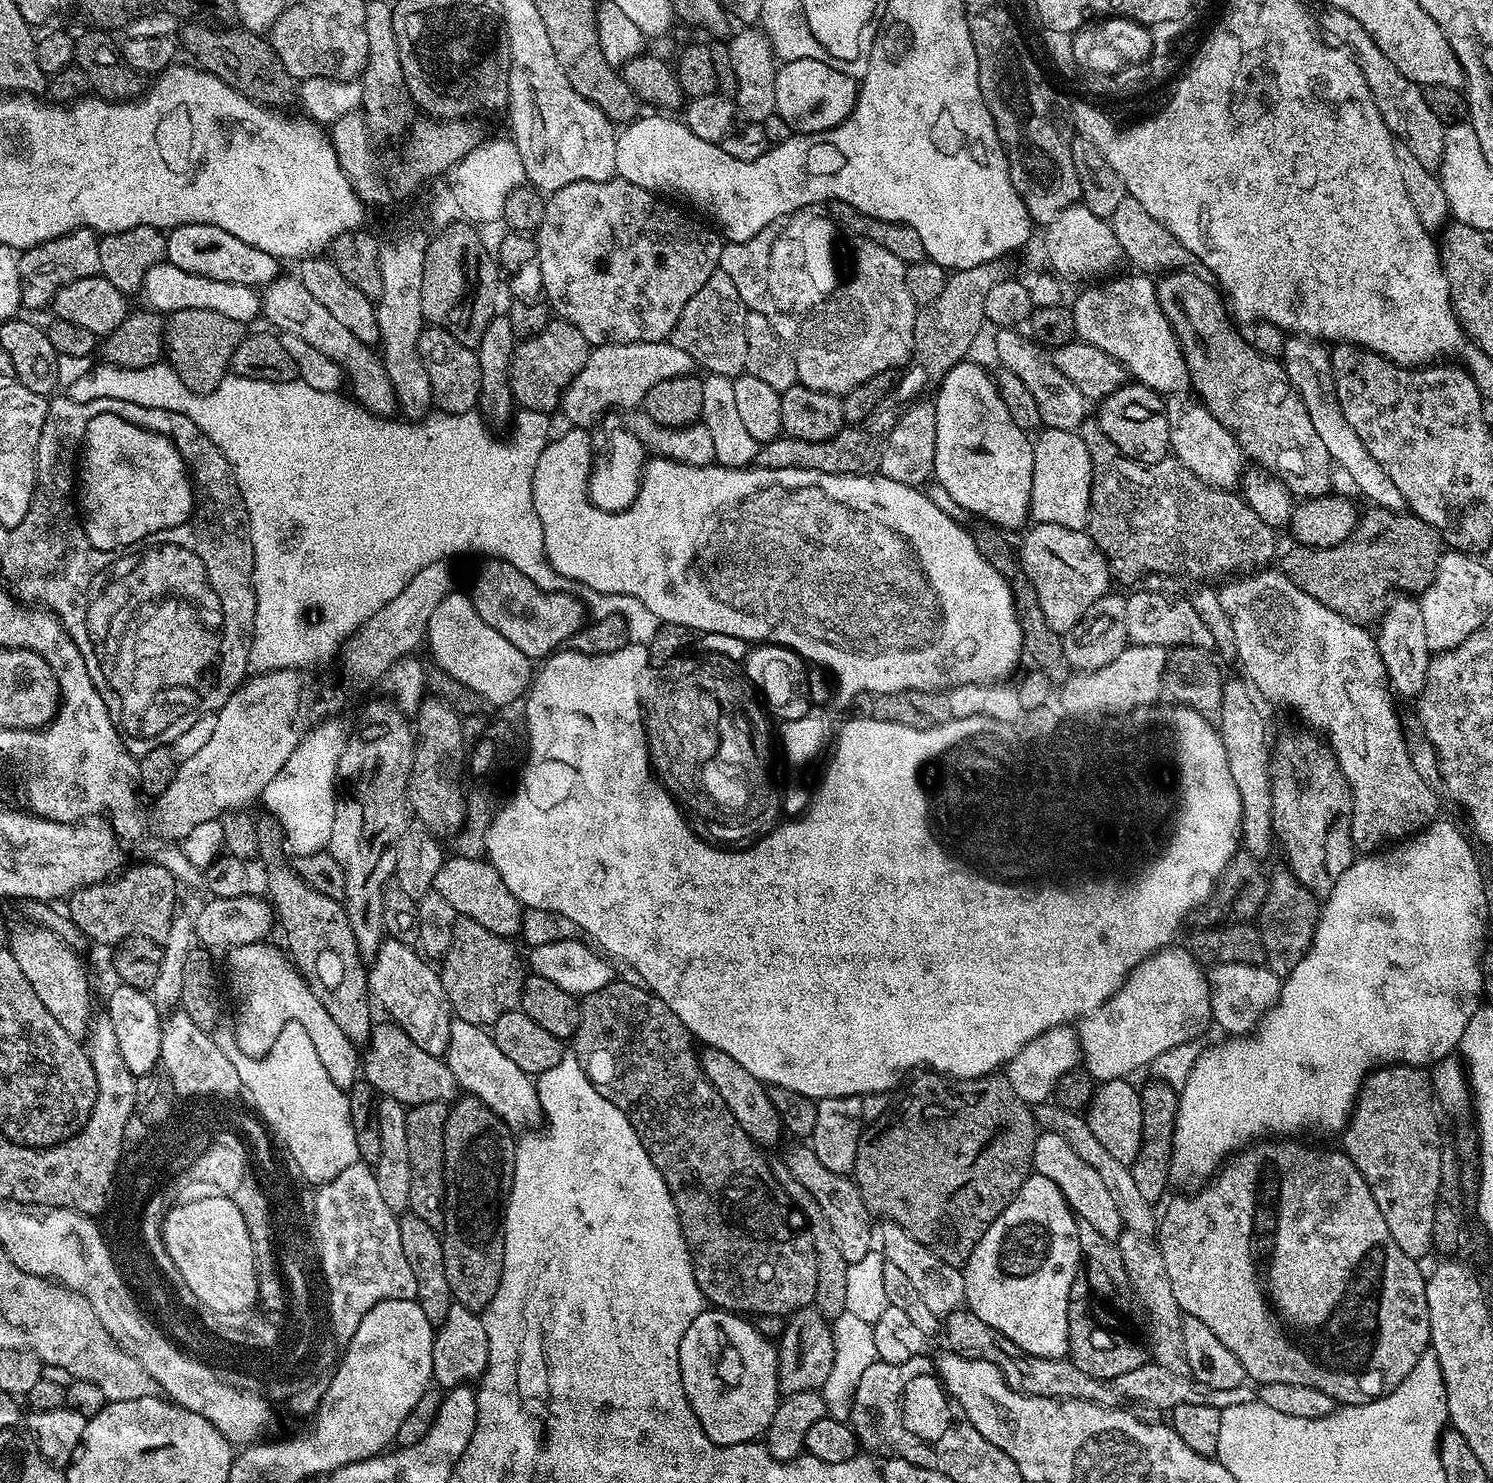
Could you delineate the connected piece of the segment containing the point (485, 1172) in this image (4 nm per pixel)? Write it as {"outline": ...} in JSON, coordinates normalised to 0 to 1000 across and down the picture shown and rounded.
{"outline":[[[309,738],[302,742],[299,759],[297,760],[297,824],[295,831],[296,837],[296,851],[299,851],[299,864],[301,864],[303,876],[312,883],[322,886],[328,881],[331,873],[334,873],[334,864],[336,864],[336,854],[338,853],[338,813],[343,804],[343,795],[344,794],[344,778],[346,777],[346,767],[341,758],[336,755],[331,748],[324,745],[319,739]]]}

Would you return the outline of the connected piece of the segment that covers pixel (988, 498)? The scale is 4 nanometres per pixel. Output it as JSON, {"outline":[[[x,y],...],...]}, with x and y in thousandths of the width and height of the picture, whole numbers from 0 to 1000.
{"outline":[[[651,241],[644,243],[643,245],[640,245],[640,247],[632,253],[632,256],[630,257],[626,264],[626,272],[627,273],[627,295],[626,295],[626,326],[630,326],[631,330],[634,330],[634,333],[636,333],[636,336],[639,336],[639,339],[642,339],[642,341],[646,343],[646,346],[650,347],[650,345],[652,345],[652,347],[657,348],[659,352],[670,357],[683,355],[683,357],[685,357],[690,351],[690,330],[693,328],[692,297],[690,296],[689,292],[685,291],[682,287],[679,285],[679,282],[676,282],[676,276],[668,263],[665,252],[664,250],[662,252],[658,246],[653,245]]]}

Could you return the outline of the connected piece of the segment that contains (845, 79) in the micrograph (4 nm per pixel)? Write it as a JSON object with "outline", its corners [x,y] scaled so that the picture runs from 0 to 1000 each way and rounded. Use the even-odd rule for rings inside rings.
{"outline":[[[545,39],[528,40],[520,47],[519,78],[526,80],[531,90],[553,89],[561,85],[571,76],[574,61],[574,52],[564,50],[564,47],[559,47],[559,45],[553,45],[553,42]]]}

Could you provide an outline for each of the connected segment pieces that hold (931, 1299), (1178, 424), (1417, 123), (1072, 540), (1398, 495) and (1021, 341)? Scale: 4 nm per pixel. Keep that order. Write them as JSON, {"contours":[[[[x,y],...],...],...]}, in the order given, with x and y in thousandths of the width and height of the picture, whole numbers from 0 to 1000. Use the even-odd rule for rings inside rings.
{"contours":[[[[593,822],[590,825],[592,826],[590,828],[589,826],[588,828],[588,842],[592,844],[591,849],[594,852],[601,854],[601,856],[604,856],[604,859],[607,859],[610,867],[612,867],[612,870],[615,870],[615,873],[618,875],[618,878],[620,878],[622,883],[626,883],[627,887],[633,889],[639,883],[646,881],[646,858],[641,853],[634,852],[631,848],[628,848],[628,846],[626,846],[620,840],[618,840],[618,837],[613,836],[600,823]]],[[[788,266],[782,270],[782,284],[784,285],[784,305],[787,310],[792,312],[805,325],[812,329],[827,330],[831,326],[831,315],[835,313],[834,308],[828,297],[828,293],[816,285],[813,279],[803,269],[798,270],[796,266]]],[[[887,5],[886,7],[887,11],[885,13],[883,11],[883,13],[886,24],[887,25],[893,24],[894,26],[904,30],[904,31],[900,31],[904,33],[909,45],[912,47],[912,53],[915,53],[915,58],[918,58],[920,71],[923,71],[923,77],[926,77],[926,82],[928,82],[933,92],[937,96],[941,97],[955,113],[964,114],[967,107],[969,84],[968,82],[963,80],[963,77],[960,77],[960,74],[958,74],[958,71],[955,71],[954,59],[948,57],[944,53],[942,53],[942,50],[939,50],[936,47],[936,45],[934,45],[934,42],[931,42],[931,39],[928,39],[928,36],[926,36],[926,34],[923,34],[923,28],[920,28],[920,26],[918,26],[918,23],[915,23],[915,20],[912,18],[912,15],[910,15],[910,12],[902,9],[902,7],[896,5]]],[[[692,353],[686,360],[683,370],[682,367],[683,385],[693,395],[695,409],[698,409],[701,419],[703,419],[707,426],[715,426],[726,416],[727,411],[733,409],[734,404],[740,401],[744,397],[742,396],[746,394],[745,387],[742,384],[742,378],[734,370],[728,358]]],[[[865,225],[860,230],[859,245],[864,258],[869,263],[872,271],[875,274],[875,279],[877,279],[877,285],[880,287],[883,295],[888,300],[893,314],[900,316],[907,322],[910,327],[910,332],[912,335],[919,337],[922,343],[941,345],[942,341],[939,336],[939,330],[931,325],[931,320],[920,312],[918,303],[912,301],[912,295],[907,293],[907,287],[902,285],[902,279],[899,279],[899,274],[896,271],[896,266],[894,260],[894,249],[892,249],[892,238],[883,229],[879,229],[878,227],[873,225]],[[887,235],[887,235],[887,235]]],[[[671,221],[666,225],[668,226],[667,240],[670,242],[670,244],[668,244],[669,247],[676,249],[676,252],[680,252],[690,262],[690,266],[693,266],[693,271],[695,271],[697,285],[699,289],[708,289],[709,290],[723,289],[729,280],[729,270],[727,270],[725,263],[722,263],[722,260],[719,260],[719,258],[717,258],[717,255],[714,255],[714,252],[711,252],[711,249],[709,249],[709,247],[705,243],[703,235],[700,235],[699,232],[694,231],[691,226],[687,225],[685,227],[685,225],[685,223],[679,221]]]]}

